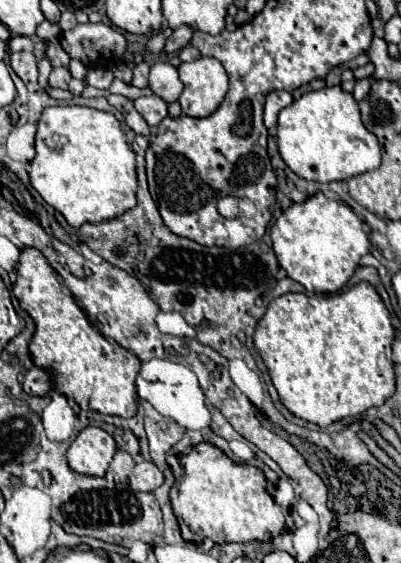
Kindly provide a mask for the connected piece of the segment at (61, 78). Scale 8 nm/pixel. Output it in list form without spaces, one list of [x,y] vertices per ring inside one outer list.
[[[55,67],[49,75],[49,87],[61,87],[61,89],[67,89],[71,81],[71,75],[69,75],[69,69],[67,67]]]

